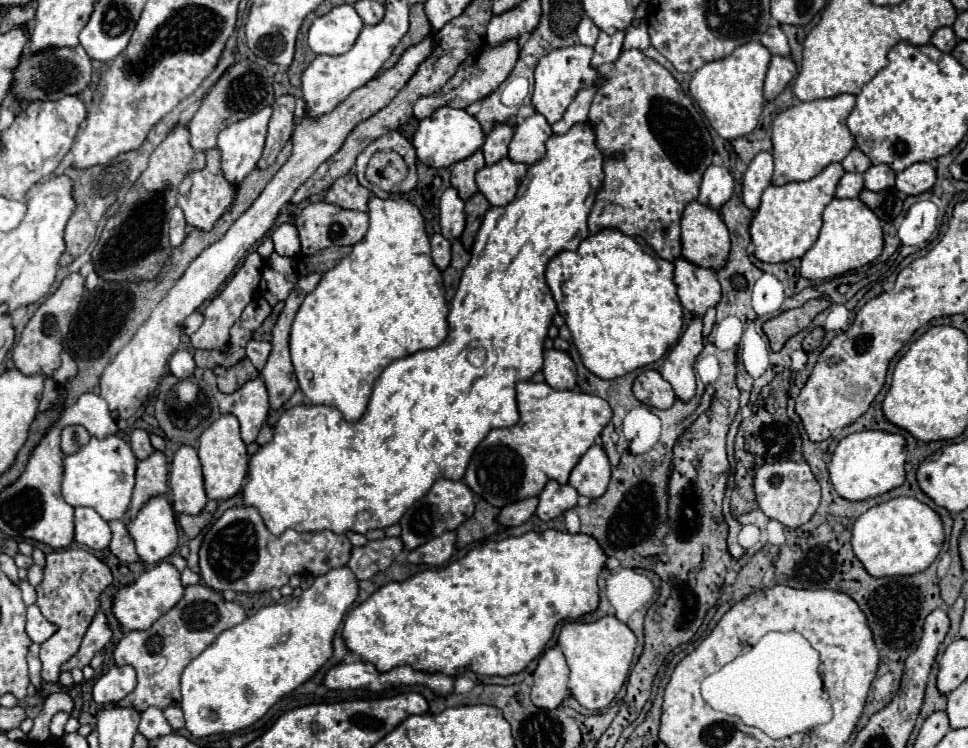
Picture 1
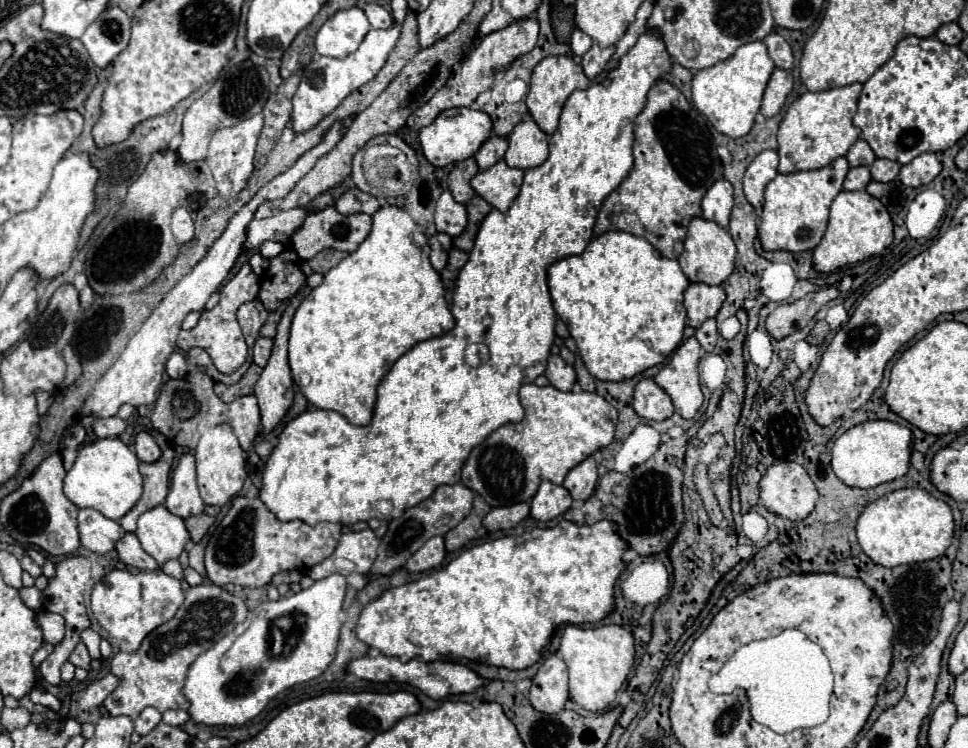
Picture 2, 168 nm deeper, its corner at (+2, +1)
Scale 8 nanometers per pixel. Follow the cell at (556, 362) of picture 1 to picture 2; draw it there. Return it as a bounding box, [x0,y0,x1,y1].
[544,356,576,390]

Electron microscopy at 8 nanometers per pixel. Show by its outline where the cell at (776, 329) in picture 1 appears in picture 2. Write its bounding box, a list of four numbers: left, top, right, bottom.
[764,286,840,340]

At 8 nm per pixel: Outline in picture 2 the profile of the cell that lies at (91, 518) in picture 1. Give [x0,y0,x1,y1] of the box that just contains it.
[78,508,122,554]

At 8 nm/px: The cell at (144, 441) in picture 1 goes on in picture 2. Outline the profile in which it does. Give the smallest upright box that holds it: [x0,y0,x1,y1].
[134,432,160,462]

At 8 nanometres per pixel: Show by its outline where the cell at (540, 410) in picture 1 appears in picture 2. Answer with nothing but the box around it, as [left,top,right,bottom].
[462,384,618,506]

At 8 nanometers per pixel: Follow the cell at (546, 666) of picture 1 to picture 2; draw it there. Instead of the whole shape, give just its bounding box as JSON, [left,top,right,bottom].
[528,656,568,714]

